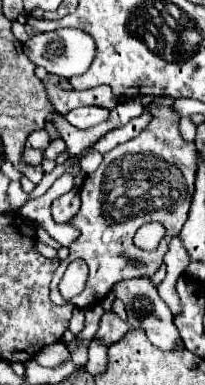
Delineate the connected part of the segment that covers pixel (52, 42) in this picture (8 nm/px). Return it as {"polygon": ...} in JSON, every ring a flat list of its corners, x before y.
{"polygon":[[64,27,64,29,58,29,58,31,38,33,38,35,30,37,24,43,24,51,26,51,28,59,34,65,44,67,48,73,54,73,58,77,72,79,72,77,84,75,90,69,90,65,92,65,92,61,96,57,96,43,94,43,94,39,86,31]]}

